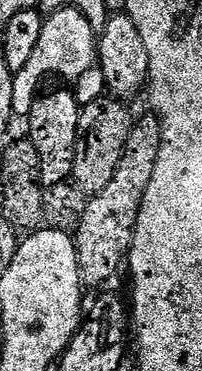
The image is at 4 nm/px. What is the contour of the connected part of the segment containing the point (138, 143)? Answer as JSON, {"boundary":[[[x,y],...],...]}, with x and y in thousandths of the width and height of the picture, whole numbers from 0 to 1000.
{"boundary":[[[738,310],[698,326],[688,318],[624,375],[624,396],[604,407],[604,429],[574,445],[564,472],[490,515],[431,534],[396,606],[366,620],[396,701],[396,744],[421,771],[495,768],[510,757],[545,755],[619,712],[653,671],[688,561],[703,558],[723,504],[743,504],[743,482],[782,439],[797,375],[802,342],[787,315]]]}

